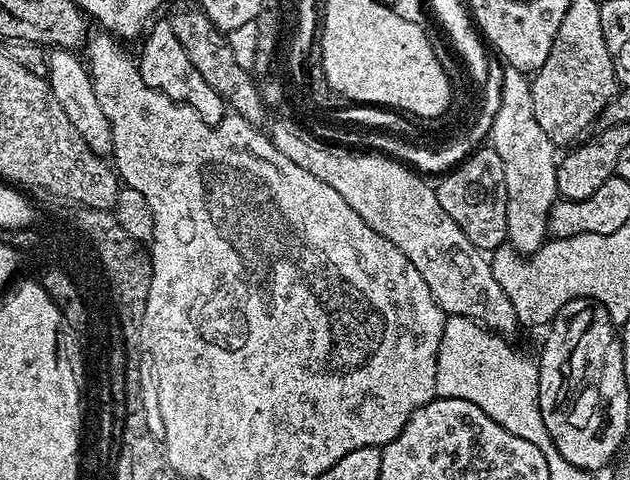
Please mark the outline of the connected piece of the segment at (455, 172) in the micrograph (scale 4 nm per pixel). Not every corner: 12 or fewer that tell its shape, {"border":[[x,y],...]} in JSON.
{"border":[[489,144],[442,175],[441,208],[477,249],[507,242],[505,164]]}

